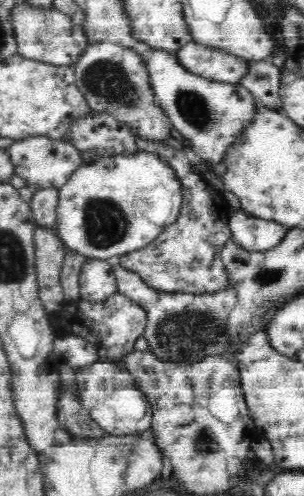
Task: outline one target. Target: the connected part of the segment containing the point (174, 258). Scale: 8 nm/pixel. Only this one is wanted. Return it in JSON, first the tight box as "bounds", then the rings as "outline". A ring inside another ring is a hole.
{"bounds":[117,138,235,296],"outline":[[[139,138],[135,140],[135,145],[142,152],[156,155],[175,171],[181,183],[182,204],[177,220],[166,226],[153,243],[123,255],[117,262],[125,270],[137,273],[157,291],[188,296],[213,296],[231,290],[230,272],[222,261],[221,253],[225,243],[232,238],[229,219],[235,204],[201,176],[199,170],[193,169],[183,150]]]}

